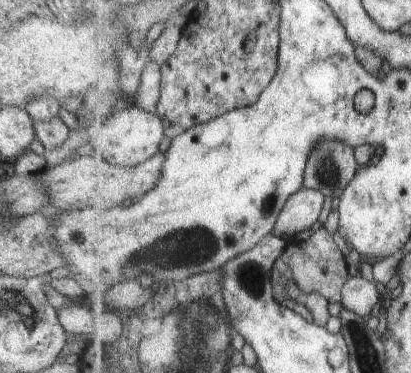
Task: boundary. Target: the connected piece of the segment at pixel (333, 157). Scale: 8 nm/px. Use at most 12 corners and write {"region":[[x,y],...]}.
{"region":[[324,139],[306,187],[342,198],[363,168],[347,142]]}

